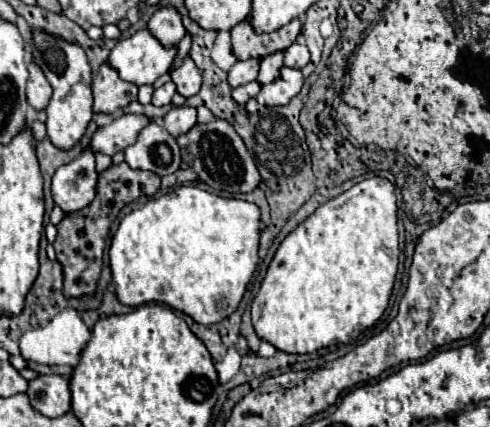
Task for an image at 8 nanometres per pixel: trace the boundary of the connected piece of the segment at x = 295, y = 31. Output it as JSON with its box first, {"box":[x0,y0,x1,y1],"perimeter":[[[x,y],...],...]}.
{"box":[231,20,301,60],"perimeter":[[[293,20],[285,28],[279,28],[277,32],[271,34],[255,34],[249,22],[239,22],[231,30],[233,54],[237,56],[237,60],[247,60],[247,58],[261,60],[267,54],[289,48],[299,36],[299,32],[301,32],[299,20]]]}

